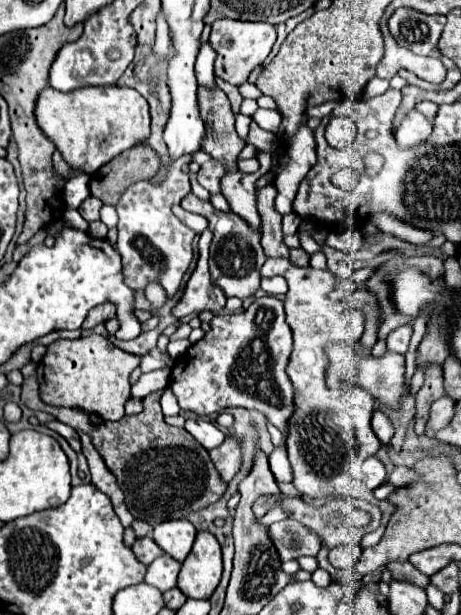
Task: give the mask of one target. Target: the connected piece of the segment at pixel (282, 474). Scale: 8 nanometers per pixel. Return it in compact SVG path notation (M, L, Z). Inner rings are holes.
M285 444L277 446L271 456L269 456L269 466L271 466L271 472L275 474L275 478L281 482L291 482L293 474L291 474L291 466L289 466L289 460L287 460L287 448Z

